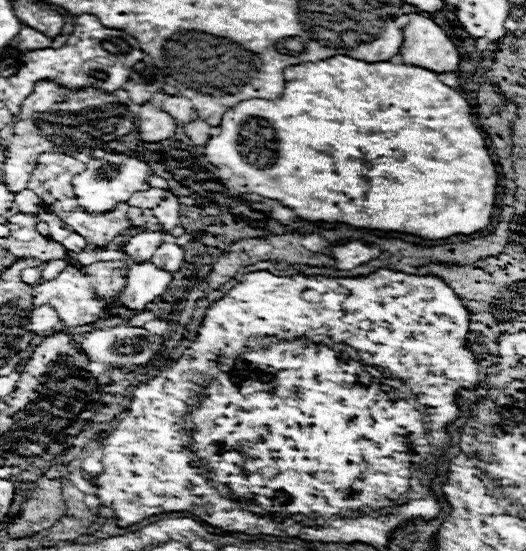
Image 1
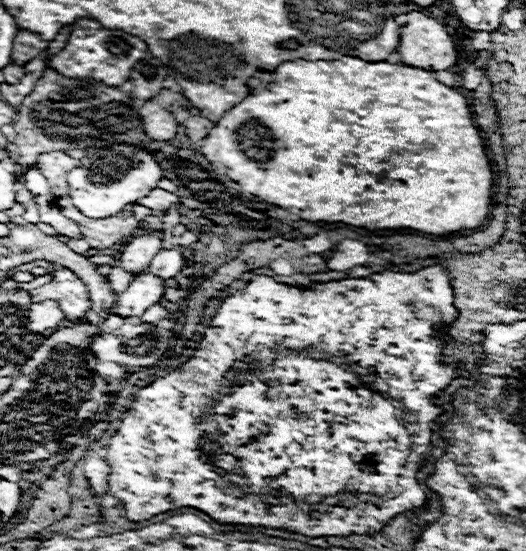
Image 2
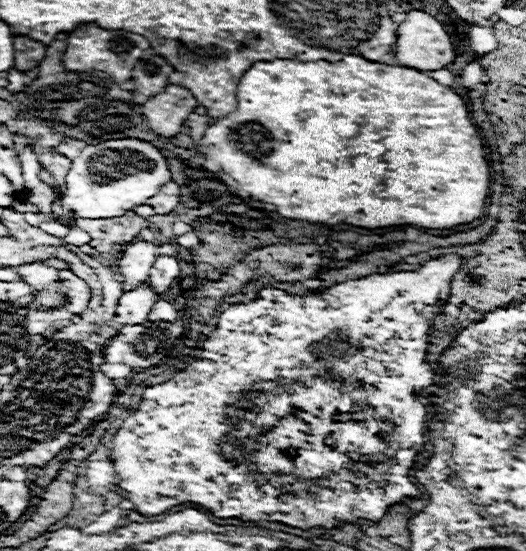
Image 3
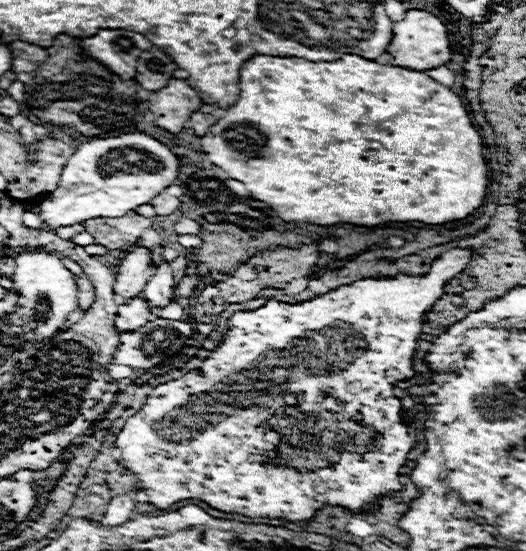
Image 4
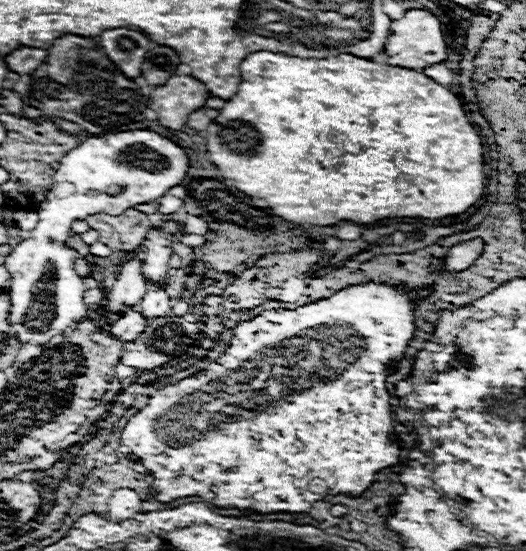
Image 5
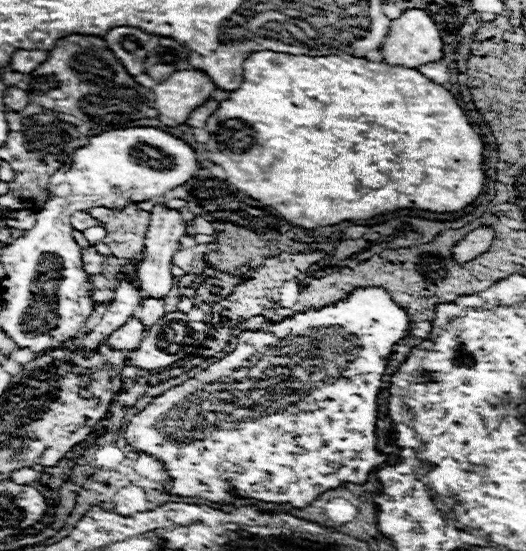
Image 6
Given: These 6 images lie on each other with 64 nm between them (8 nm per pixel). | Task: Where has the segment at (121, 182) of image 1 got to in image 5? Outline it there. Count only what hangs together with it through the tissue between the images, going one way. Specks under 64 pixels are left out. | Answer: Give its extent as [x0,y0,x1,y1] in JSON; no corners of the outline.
[6,130,188,346]

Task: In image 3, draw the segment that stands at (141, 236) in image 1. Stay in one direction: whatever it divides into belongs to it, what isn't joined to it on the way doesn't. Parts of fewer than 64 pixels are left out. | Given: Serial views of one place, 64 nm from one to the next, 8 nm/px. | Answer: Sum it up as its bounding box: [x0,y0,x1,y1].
[118,240,160,290]

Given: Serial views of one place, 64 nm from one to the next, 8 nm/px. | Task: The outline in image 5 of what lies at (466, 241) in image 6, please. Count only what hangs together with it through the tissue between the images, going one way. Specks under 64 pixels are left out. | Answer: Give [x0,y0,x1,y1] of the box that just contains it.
[444,240,482,272]

